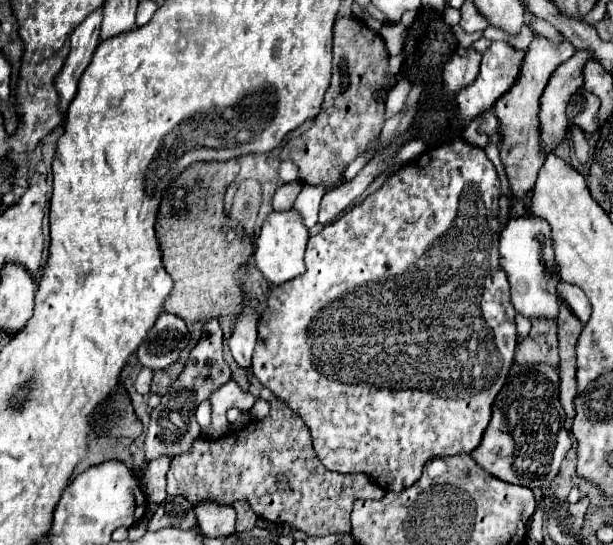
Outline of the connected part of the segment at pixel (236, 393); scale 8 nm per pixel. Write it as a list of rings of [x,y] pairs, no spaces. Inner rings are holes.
[[[234,381],[222,385],[218,391],[214,391],[214,397],[210,397],[210,405],[212,405],[212,425],[202,431],[204,437],[221,437],[228,427],[227,411],[236,407],[242,413],[248,413],[252,409],[252,405],[256,403],[256,399],[252,397],[252,393],[244,393]]]

